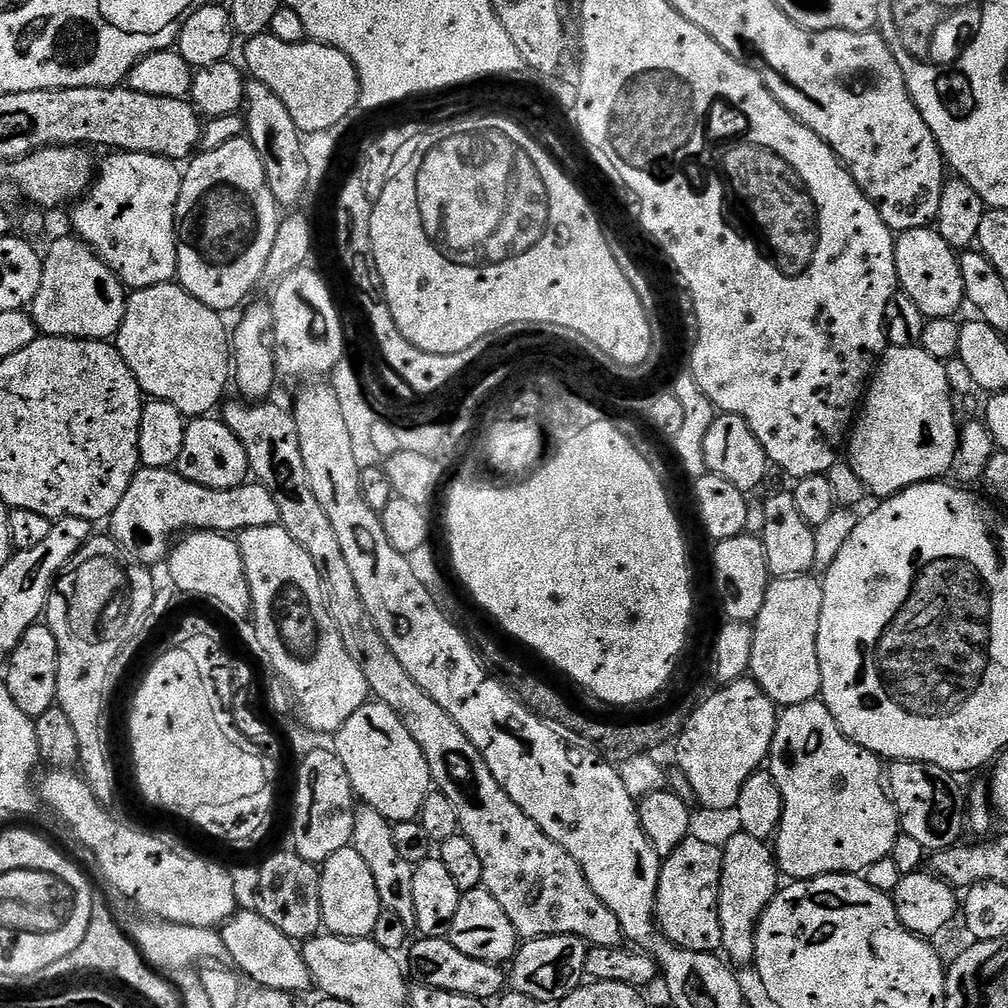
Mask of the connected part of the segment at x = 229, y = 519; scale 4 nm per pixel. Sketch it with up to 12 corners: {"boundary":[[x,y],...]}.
{"boundary":[[141,466],[112,539],[139,564],[191,531],[280,524],[265,484],[214,490]]}

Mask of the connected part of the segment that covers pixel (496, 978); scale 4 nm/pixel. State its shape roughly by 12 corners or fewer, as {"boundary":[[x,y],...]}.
{"boundary":[[447,938],[407,952],[419,983],[495,1001],[501,965],[462,954]]}

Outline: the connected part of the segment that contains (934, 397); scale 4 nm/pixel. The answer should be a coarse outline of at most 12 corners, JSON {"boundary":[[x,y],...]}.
{"boundary":[[887,347],[846,444],[876,498],[953,471],[946,363]]}

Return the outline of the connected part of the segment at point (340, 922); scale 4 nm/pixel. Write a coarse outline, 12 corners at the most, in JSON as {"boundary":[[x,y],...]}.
{"boundary":[[351,846],[320,868],[323,927],[371,937],[382,905]]}

